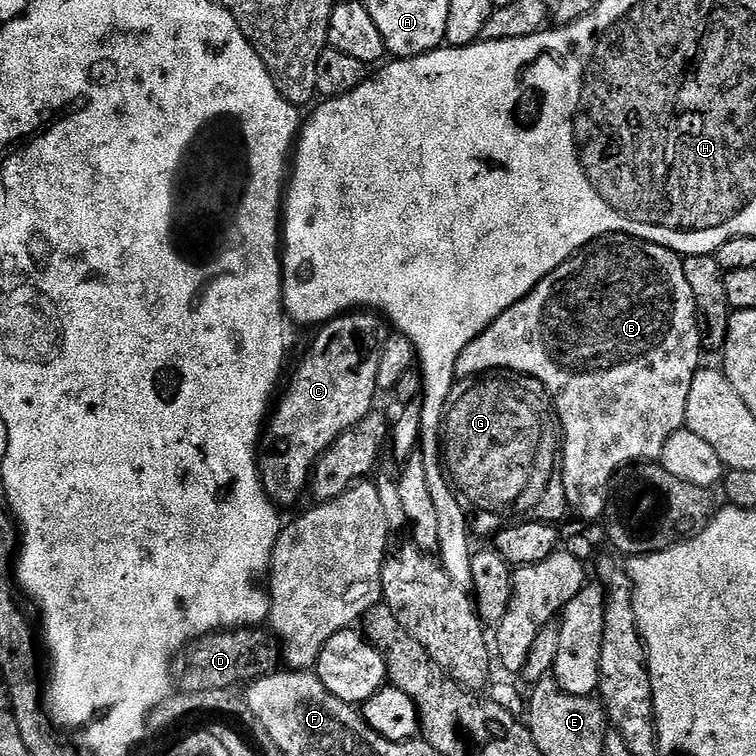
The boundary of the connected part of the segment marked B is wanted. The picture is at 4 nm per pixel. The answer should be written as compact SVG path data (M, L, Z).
M613 234L599 236L584 247L583 252L575 255L558 270L551 272L526 298L522 298L510 310L506 310L492 323L462 354L458 354L456 375L459 379L469 380L472 376L482 376L485 372L503 370L506 372L519 372L522 376L534 378L548 391L552 397L554 411L558 417L559 427L562 429L562 449L564 452L563 475L567 507L581 520L596 522L601 519L604 512L604 503L607 502L608 483L612 475L619 468L627 469L641 462L659 461L666 442L675 432L681 431L686 424L686 402L690 398L690 386L694 382L696 373L702 367L700 361L702 353L702 333L700 321L696 314L696 299L690 282L686 282L686 270L679 252L664 248L661 244L651 244L649 240L639 240L636 236Z

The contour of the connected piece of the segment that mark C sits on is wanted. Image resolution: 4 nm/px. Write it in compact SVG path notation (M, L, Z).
M357 310L354 312L346 312L342 316L336 316L333 320L329 320L327 324L319 329L320 332L316 336L316 341L308 348L308 353L304 356L304 361L296 368L296 373L292 376L292 381L288 384L288 389L284 392L284 397L275 405L274 411L271 413L270 419L267 421L266 427L262 432L262 439L258 445L258 467L260 470L260 480L264 484L264 491L268 493L269 497L277 505L292 504L300 495L305 495L306 489L310 484L310 477L312 469L315 468L316 463L319 462L321 454L330 447L346 430L350 430L358 422L362 422L362 418L366 418L368 412L373 411L374 404L372 399L378 396L378 389L376 383L378 382L378 362L382 359L382 346L389 338L390 328L383 316L371 310Z

